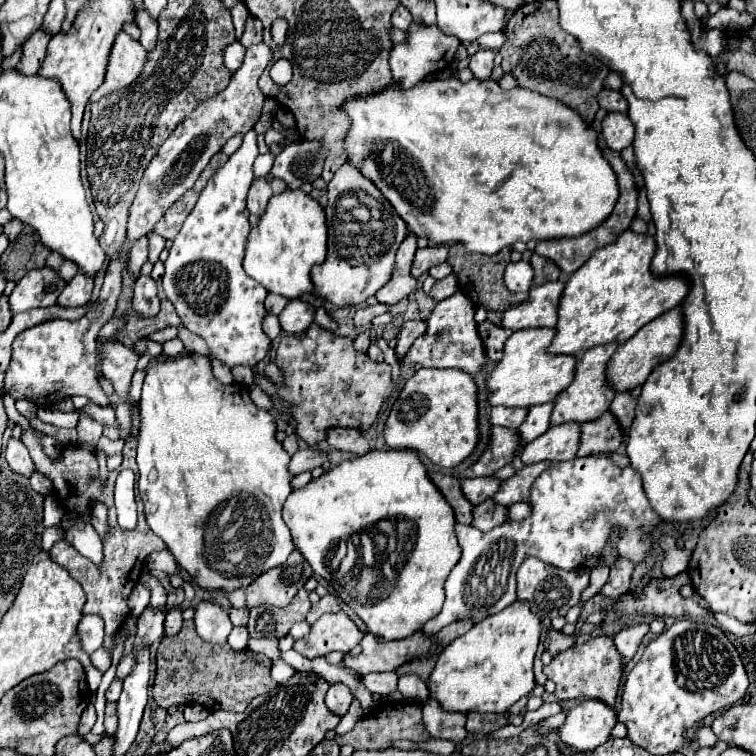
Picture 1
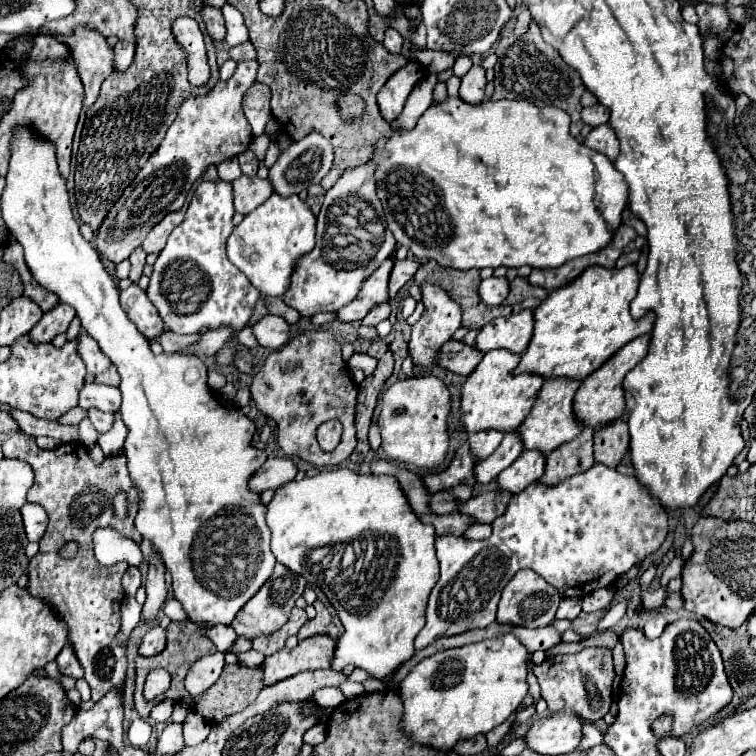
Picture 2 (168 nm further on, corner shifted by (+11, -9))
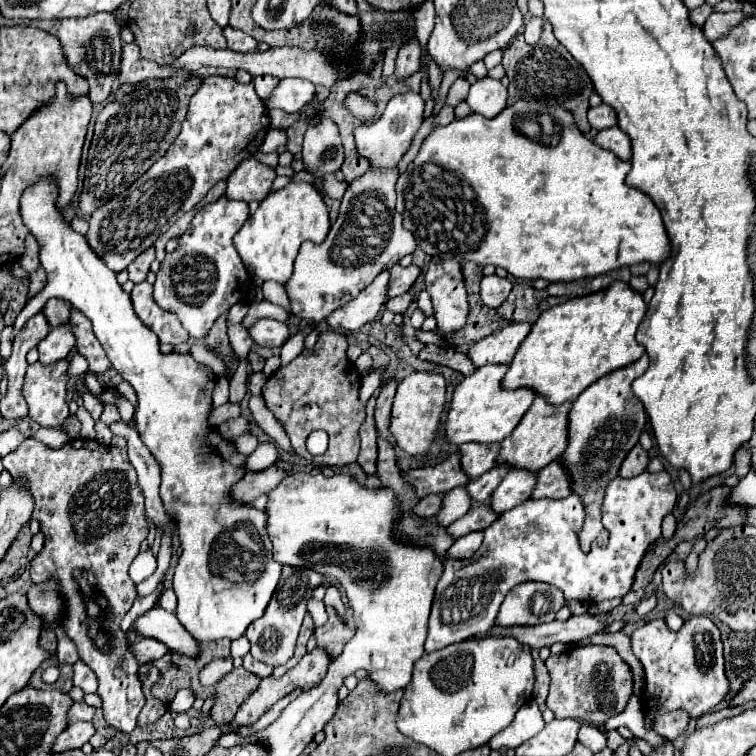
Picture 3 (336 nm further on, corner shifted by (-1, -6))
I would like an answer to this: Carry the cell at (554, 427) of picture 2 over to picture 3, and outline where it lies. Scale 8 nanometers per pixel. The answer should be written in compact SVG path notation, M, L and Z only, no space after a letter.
M538 395L532 407L528 409L528 413L518 423L518 427L502 441L498 463L508 461L512 467L538 471L546 467L550 461L558 459L568 447L568 411L570 409L572 409L572 403L552 405L548 403L548 399L544 399L544 395Z

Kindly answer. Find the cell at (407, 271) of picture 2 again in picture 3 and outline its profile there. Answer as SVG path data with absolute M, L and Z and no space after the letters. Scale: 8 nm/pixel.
M400 263L390 267L390 285L388 285L388 299L404 295L416 281L416 277L420 275L420 267L418 265L408 265L402 267Z

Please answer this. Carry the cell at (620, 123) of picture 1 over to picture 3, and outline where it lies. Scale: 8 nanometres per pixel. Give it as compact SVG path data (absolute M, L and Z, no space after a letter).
M608 127L598 131L598 135L594 137L594 143L602 149L612 151L616 157L624 161L630 159L630 139L624 131L620 131L620 127Z

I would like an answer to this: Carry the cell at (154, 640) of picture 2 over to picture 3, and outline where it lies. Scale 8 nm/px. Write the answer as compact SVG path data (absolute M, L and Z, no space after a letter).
M142 639L138 643L132 643L132 651L136 651L136 659L138 663L146 663L146 661L154 661L154 659L160 659L164 655L168 655L168 647L156 639Z

